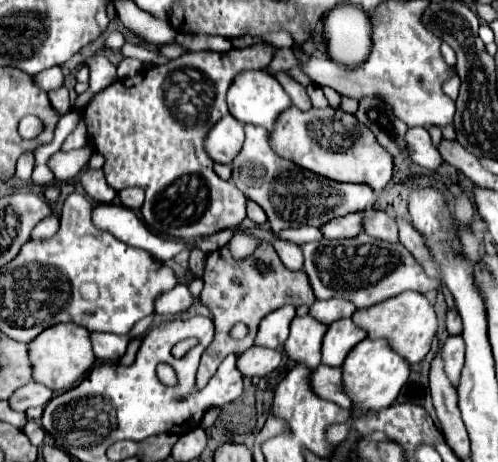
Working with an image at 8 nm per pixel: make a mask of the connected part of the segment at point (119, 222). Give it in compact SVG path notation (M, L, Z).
M97 204L93 208L93 224L105 232L111 232L121 242L145 248L147 252L155 254L161 262L171 260L175 254L183 250L195 248L195 244L187 242L171 242L155 236L133 210L117 204Z

